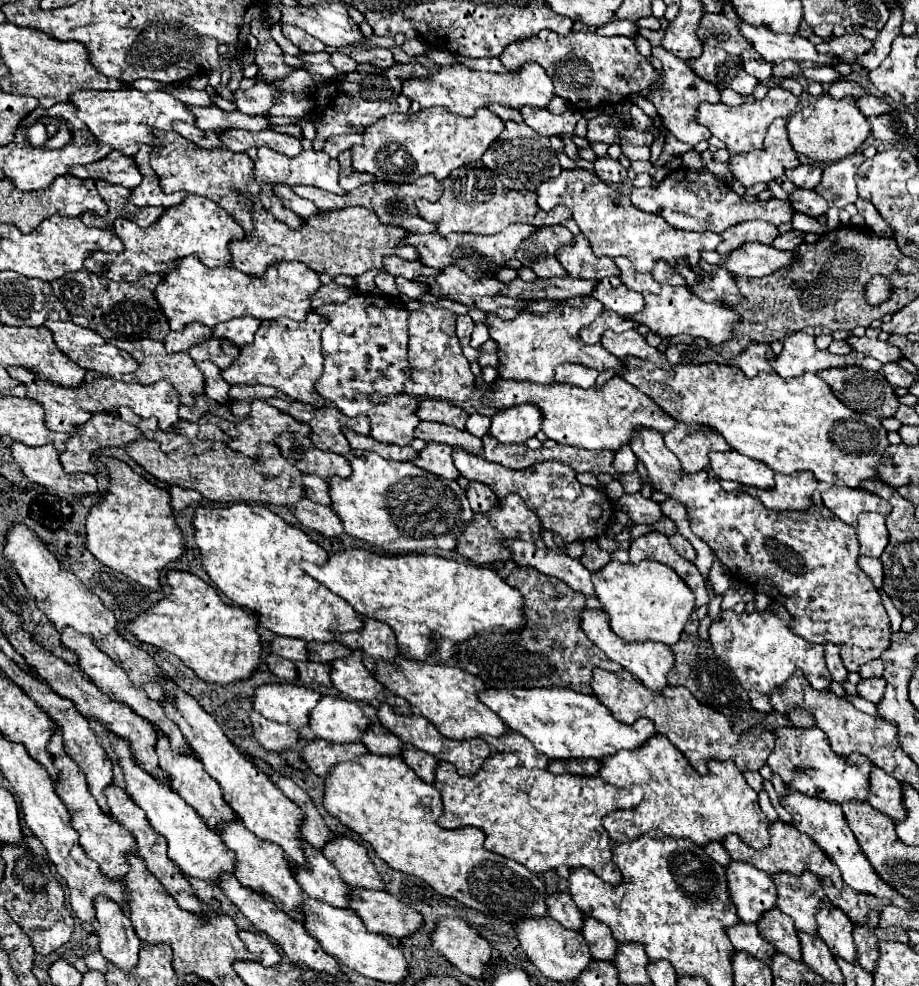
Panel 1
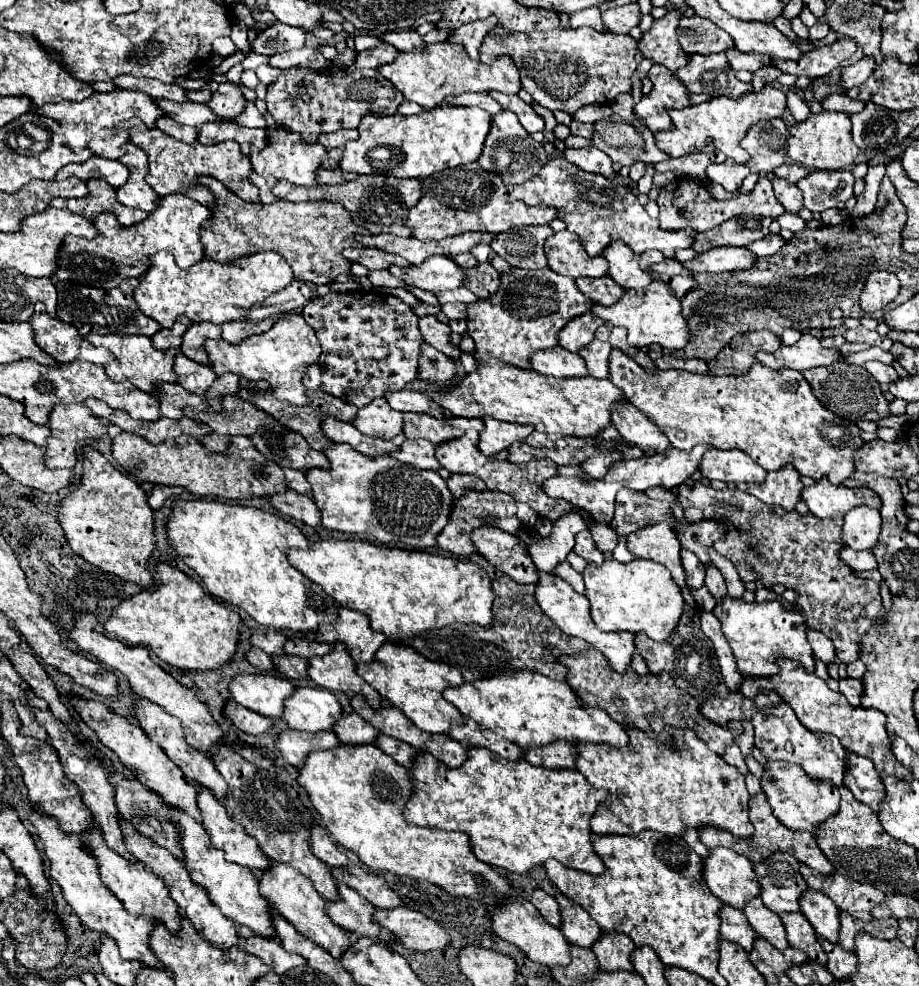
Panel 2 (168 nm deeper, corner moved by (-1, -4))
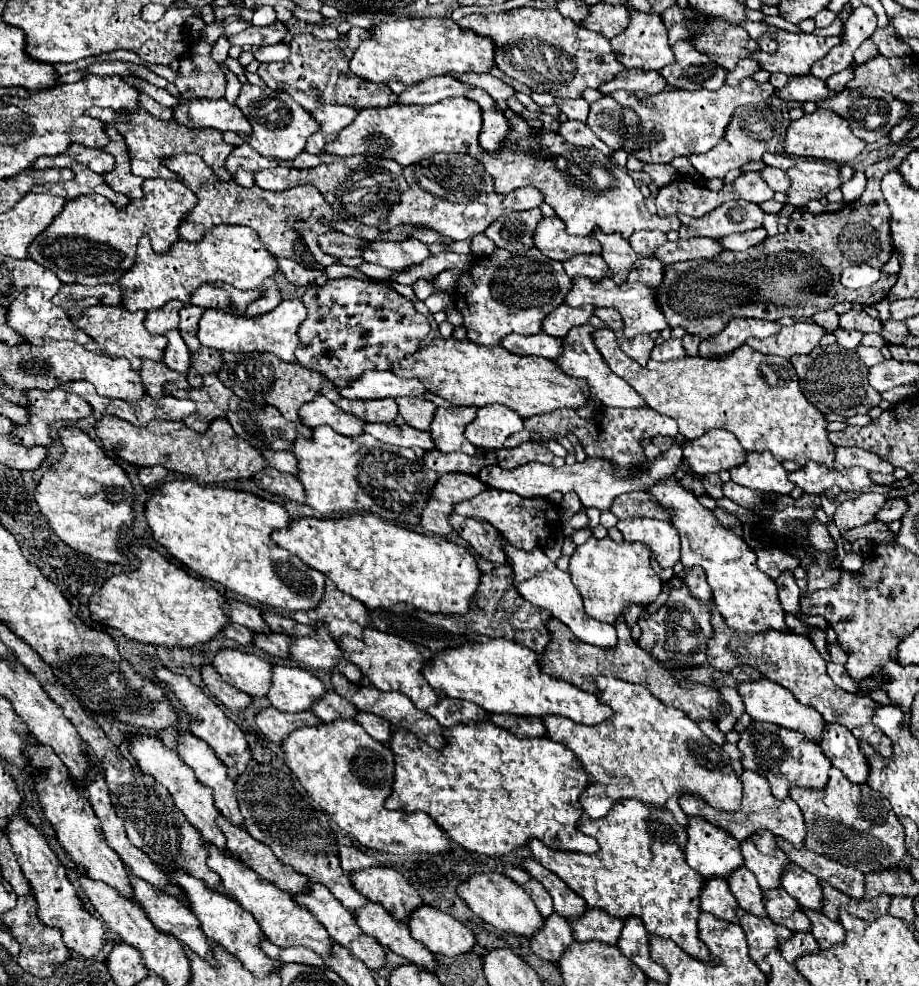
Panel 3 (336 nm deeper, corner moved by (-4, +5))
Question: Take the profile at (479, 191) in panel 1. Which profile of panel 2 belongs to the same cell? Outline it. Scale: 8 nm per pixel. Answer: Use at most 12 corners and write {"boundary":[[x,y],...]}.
{"boundary":[[477,162],[423,180],[419,240],[549,224]]}

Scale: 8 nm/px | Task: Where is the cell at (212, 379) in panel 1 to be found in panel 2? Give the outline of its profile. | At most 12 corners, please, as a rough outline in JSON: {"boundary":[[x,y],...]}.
{"boundary":[[183,354],[175,372],[185,390],[201,396],[217,378],[211,366],[197,364]]}

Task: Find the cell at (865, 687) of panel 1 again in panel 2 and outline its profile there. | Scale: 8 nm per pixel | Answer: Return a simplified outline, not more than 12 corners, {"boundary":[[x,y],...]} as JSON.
{"boundary":[[841,678],[839,690],[849,704],[861,706],[861,680]]}

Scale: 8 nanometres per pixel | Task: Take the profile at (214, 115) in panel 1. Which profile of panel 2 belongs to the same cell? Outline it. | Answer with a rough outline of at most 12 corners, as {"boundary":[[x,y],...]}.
{"boundary":[[155,100],[169,118],[193,128],[223,120],[207,104]]}

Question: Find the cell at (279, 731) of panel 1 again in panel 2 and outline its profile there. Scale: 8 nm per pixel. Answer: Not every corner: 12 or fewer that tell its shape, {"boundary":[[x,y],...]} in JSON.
{"boundary":[[235,700],[225,704],[225,714],[243,732],[263,736],[271,720],[243,708]]}

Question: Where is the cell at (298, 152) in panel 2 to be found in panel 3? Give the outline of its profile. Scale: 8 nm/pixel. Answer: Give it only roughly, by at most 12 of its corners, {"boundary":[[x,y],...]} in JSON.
{"boundary":[[242,83],[240,135],[268,159],[294,159],[320,131],[288,93]]}

